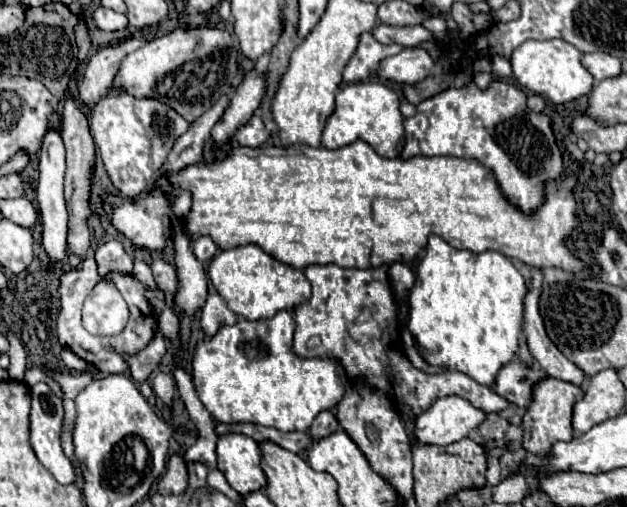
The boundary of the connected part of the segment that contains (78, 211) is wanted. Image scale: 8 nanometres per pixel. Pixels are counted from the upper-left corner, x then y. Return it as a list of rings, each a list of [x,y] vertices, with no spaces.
[[[70,98],[64,104],[64,112],[62,112],[62,142],[66,146],[66,186],[64,186],[64,194],[66,194],[66,204],[68,204],[68,214],[70,214],[70,224],[68,224],[68,252],[76,254],[80,258],[86,256],[90,242],[92,242],[92,234],[88,228],[88,218],[92,214],[92,206],[90,206],[90,192],[92,192],[92,178],[94,178],[94,140],[90,136],[88,130],[88,120],[82,114],[78,102],[74,98]]]

